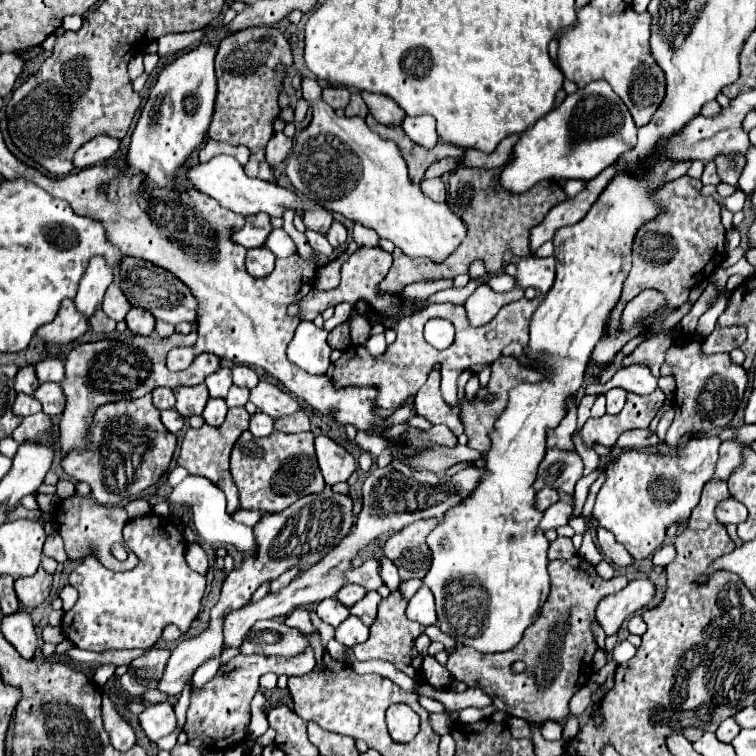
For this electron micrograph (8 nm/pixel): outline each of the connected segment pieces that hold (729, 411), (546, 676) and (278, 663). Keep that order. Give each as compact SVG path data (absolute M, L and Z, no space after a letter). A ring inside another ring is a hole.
M690 334L684 344L672 344L666 350L666 364L672 368L672 376L676 378L676 398L674 410L676 418L666 432L668 446L676 446L676 442L686 432L708 432L718 426L726 426L732 420L746 388L746 370L742 366L732 364L730 354L704 354L702 340L696 334Z
M580 556L548 562L548 574L550 594L540 608L540 616L526 628L522 640L512 650L482 654L470 646L456 646L448 654L446 662L452 678L468 686L482 688L498 710L529 723L546 720L559 722L570 714L568 700L590 678L592 656L598 650L592 632L592 620L596 620L594 610L602 598L626 588L628 584L624 574L618 574L612 580L602 580L594 566ZM514 662L524 662L524 672L516 674L512 670Z
M306 648L290 660L282 656L234 656L232 660L220 666L218 674L210 682L190 692L190 706L186 710L184 724L188 740L200 738L210 752L220 752L224 748L244 742L250 724L250 702L258 690L260 676L268 674L271 670L277 676L302 676L311 672L314 666L316 659L312 656L312 648Z

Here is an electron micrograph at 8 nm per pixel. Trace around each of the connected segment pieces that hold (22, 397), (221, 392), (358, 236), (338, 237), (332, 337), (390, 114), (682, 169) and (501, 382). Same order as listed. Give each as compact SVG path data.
M18 394L14 400L14 406L12 406L12 412L16 412L16 416L28 416L28 414L36 414L40 410L42 410L40 402L28 394Z
M220 368L214 374L206 376L206 388L210 398L224 398L228 394L232 386L232 376L230 376L230 368Z
M354 226L352 238L354 238L354 242L356 242L358 246L370 246L370 248L378 246L378 240L380 240L380 238L376 236L376 232L372 232L372 230L364 228L364 226Z
M332 222L330 230L326 232L326 238L328 238L328 242L330 242L334 248L344 246L344 244L346 244L346 228L344 228L340 222Z
M342 324L342 326L336 326L330 334L328 334L328 344L330 348L334 350L344 350L350 346L350 330L348 330L348 324Z
M362 92L360 94L370 110L370 114L382 122L382 124L400 124L404 112L400 110L400 106L390 98L390 96L382 96L382 94L372 94L372 92Z
M676 162L676 164L674 164L674 166L672 166L668 172L666 172L664 182L670 182L670 180L676 180L676 178L684 176L688 168L690 168L690 162Z
M500 356L494 364L492 364L492 374L490 374L490 382L486 388L480 388L474 400L460 400L458 408L460 408L460 420L464 424L464 434L468 436L468 446L478 450L480 454L486 452L490 448L490 436L488 432L492 432L492 424L496 422L496 416L500 416L500 412L504 412L506 402L508 402L508 390L514 388L518 382L522 382L522 378L532 378L532 376L540 376L534 370L522 368L518 366L518 360L512 356Z

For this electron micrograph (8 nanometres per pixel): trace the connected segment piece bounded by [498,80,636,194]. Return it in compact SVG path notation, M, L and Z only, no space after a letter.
M598 80L566 96L558 108L550 110L520 136L512 150L514 158L504 166L498 186L520 194L540 180L578 178L588 182L634 146L636 124L628 108L608 82Z

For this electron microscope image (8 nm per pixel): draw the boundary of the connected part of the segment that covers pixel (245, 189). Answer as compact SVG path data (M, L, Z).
M214 156L204 164L200 162L196 166L190 166L186 172L186 178L192 182L192 186L198 192L214 198L222 208L232 210L234 214L240 214L240 216L250 216L250 214L258 214L258 212L266 212L270 216L282 216L282 212L286 208L294 208L300 214L304 212L302 198L296 192L286 190L278 184L258 180L258 178L248 178L244 174L240 162L232 156Z

